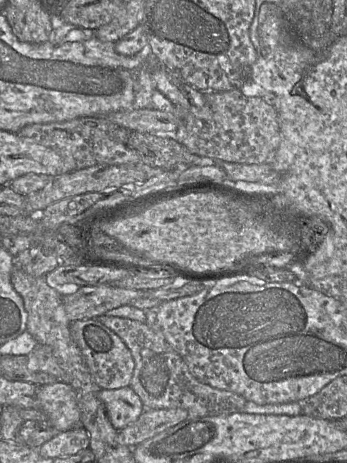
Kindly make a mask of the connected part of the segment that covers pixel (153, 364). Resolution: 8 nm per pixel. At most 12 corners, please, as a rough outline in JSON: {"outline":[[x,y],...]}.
{"outline":[[96,319],[131,351],[145,408],[189,418],[242,412],[243,396],[199,381],[146,322]]}

